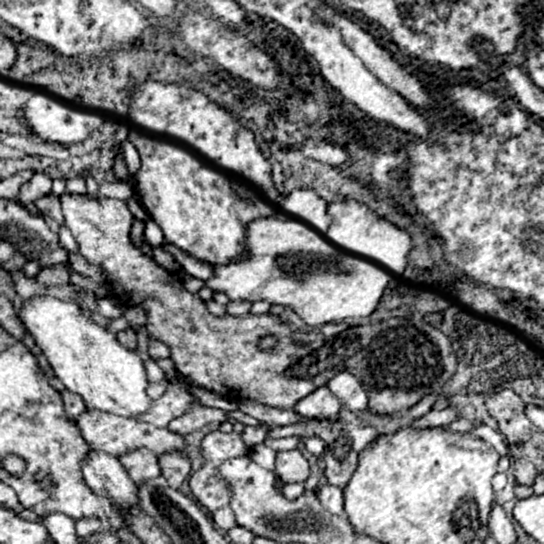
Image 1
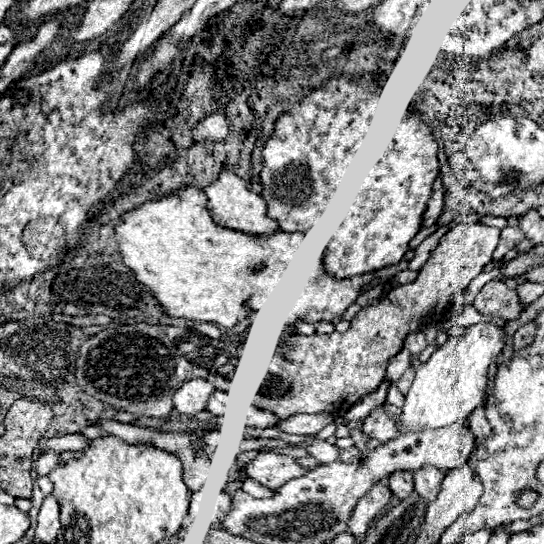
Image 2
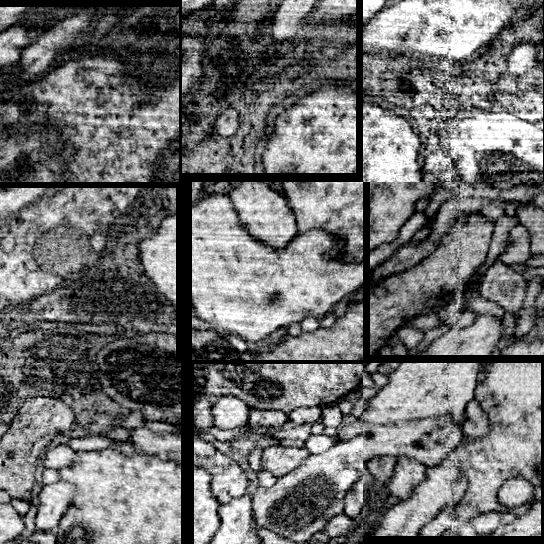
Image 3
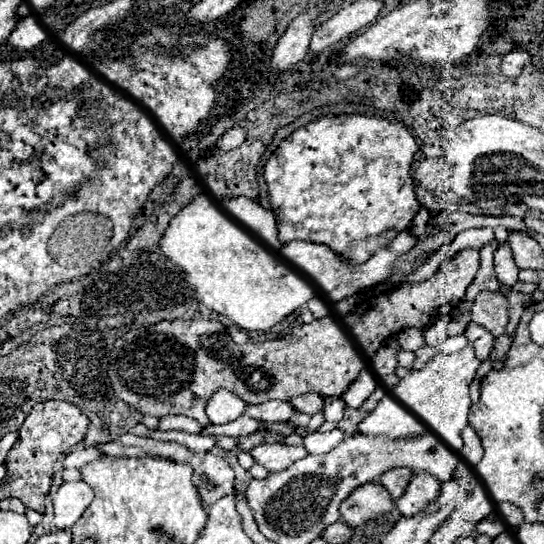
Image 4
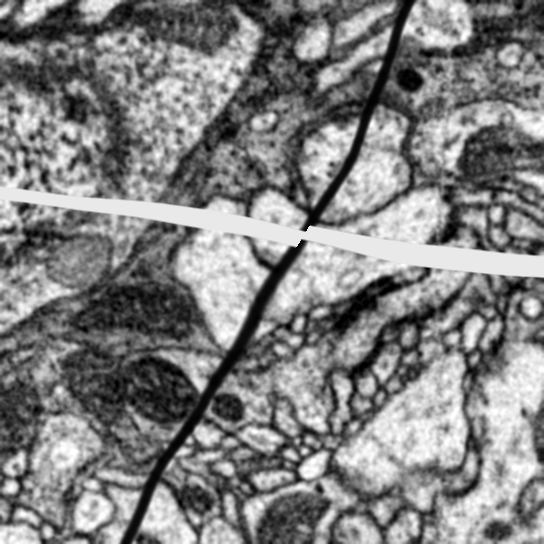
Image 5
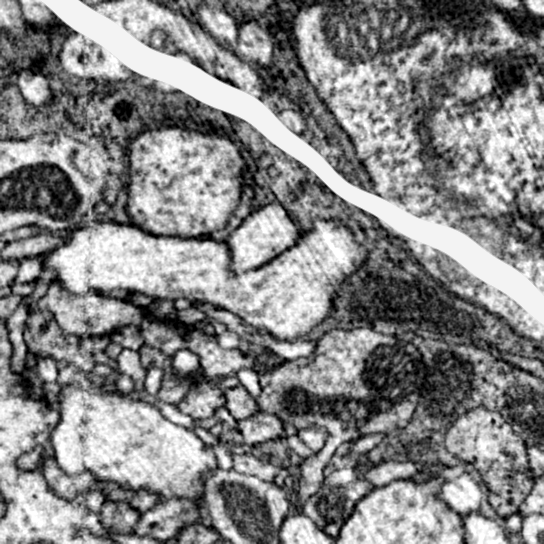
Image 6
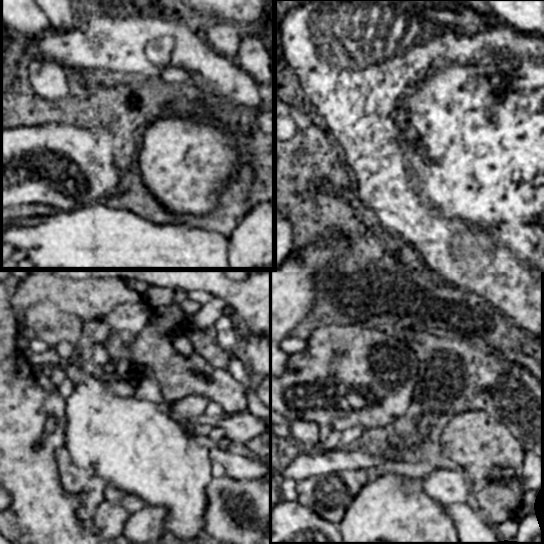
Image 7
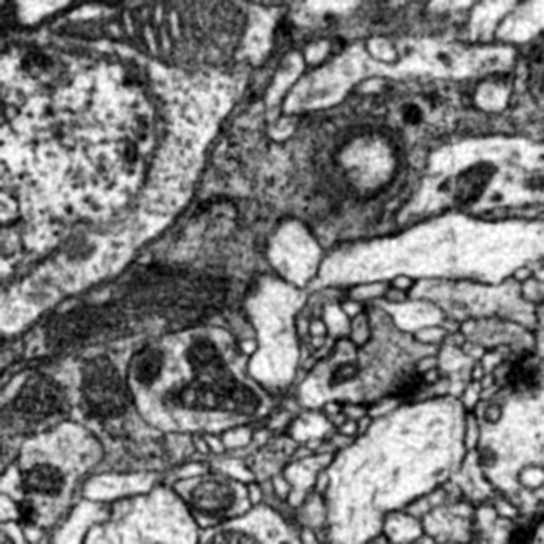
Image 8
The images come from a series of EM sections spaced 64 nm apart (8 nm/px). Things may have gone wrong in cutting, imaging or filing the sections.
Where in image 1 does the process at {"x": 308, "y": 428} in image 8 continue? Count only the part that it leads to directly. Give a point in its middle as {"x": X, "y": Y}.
{"x": 321, "y": 404}

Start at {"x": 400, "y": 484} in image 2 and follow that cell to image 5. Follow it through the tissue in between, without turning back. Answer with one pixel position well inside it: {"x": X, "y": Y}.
{"x": 385, "y": 511}

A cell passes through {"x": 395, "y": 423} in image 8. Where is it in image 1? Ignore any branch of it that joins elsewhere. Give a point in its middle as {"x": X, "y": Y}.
{"x": 108, "y": 377}

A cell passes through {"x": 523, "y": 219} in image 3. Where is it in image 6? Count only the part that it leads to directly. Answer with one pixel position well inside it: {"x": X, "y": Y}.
{"x": 0, "y": 274}

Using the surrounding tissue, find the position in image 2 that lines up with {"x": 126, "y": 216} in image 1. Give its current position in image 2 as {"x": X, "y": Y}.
{"x": 437, "y": 241}

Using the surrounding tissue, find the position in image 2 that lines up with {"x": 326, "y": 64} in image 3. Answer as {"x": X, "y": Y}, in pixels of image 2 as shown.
{"x": 333, "y": 68}

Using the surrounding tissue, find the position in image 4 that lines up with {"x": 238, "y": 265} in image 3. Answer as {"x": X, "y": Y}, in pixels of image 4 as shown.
{"x": 237, "y": 250}

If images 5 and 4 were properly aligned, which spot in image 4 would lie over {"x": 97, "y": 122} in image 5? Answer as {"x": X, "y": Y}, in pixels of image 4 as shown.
{"x": 106, "y": 121}

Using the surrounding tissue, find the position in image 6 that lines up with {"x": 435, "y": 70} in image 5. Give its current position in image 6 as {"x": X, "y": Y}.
{"x": 98, "y": 96}

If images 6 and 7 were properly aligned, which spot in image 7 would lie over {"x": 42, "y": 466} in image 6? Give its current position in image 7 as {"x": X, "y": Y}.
{"x": 50, "y": 450}

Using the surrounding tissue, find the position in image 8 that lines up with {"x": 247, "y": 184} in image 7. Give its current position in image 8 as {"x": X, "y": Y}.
{"x": 299, "y": 189}

